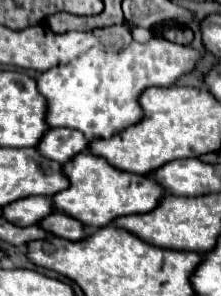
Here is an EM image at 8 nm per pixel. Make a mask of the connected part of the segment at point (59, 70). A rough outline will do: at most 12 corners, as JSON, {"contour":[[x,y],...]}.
{"contour":[[167,39],[89,49],[37,77],[49,127],[111,137],[137,97],[199,51]]}

